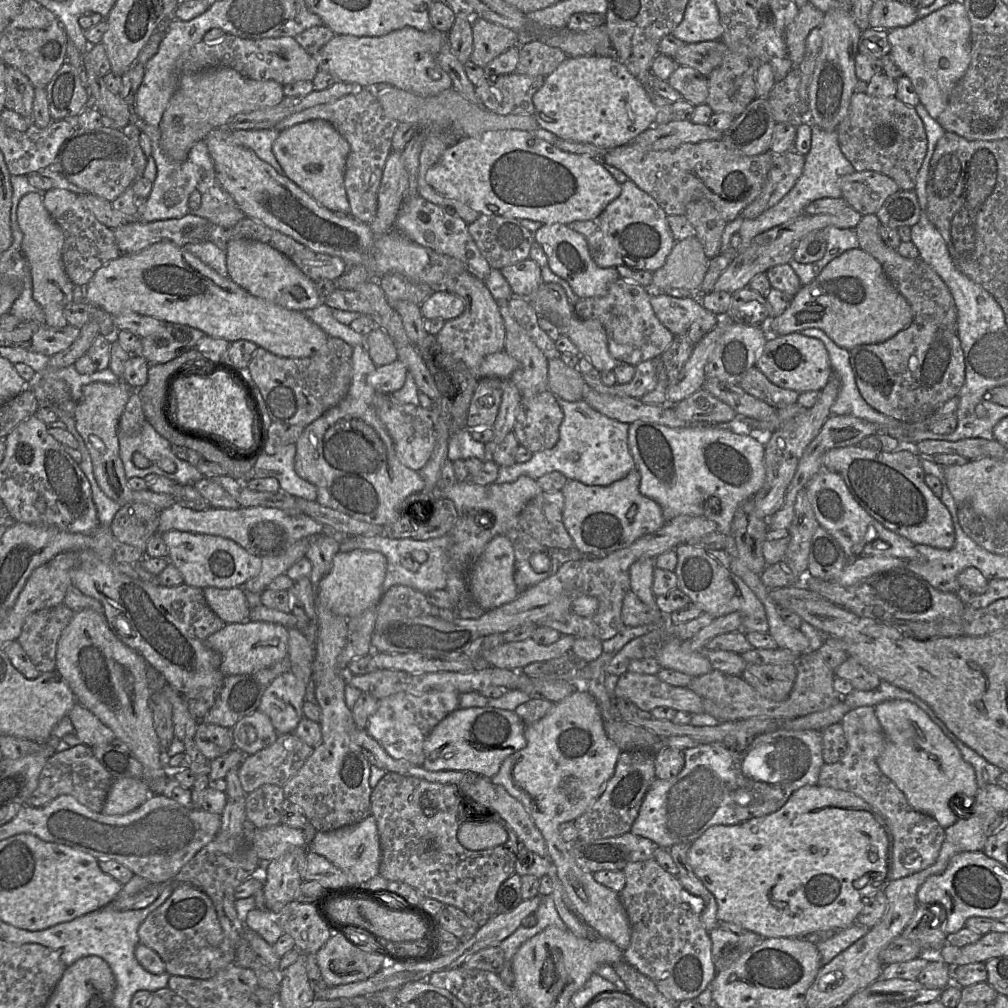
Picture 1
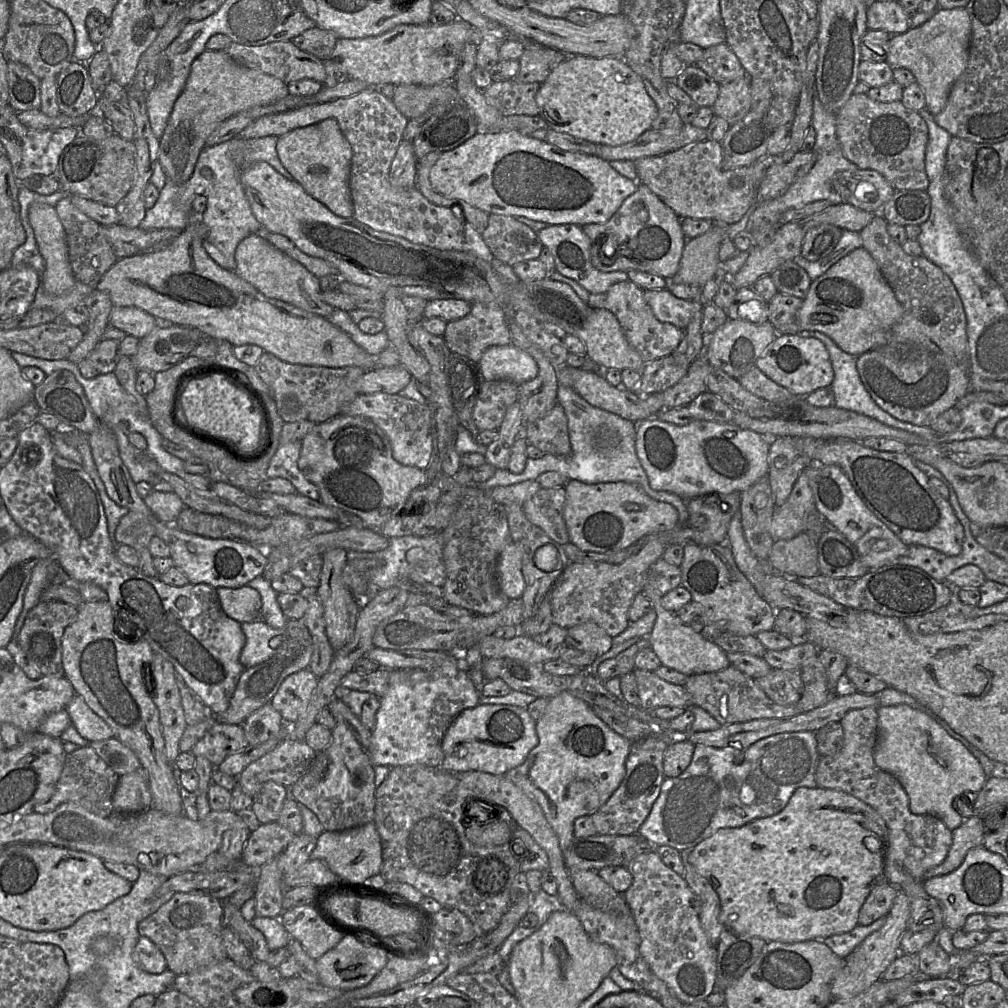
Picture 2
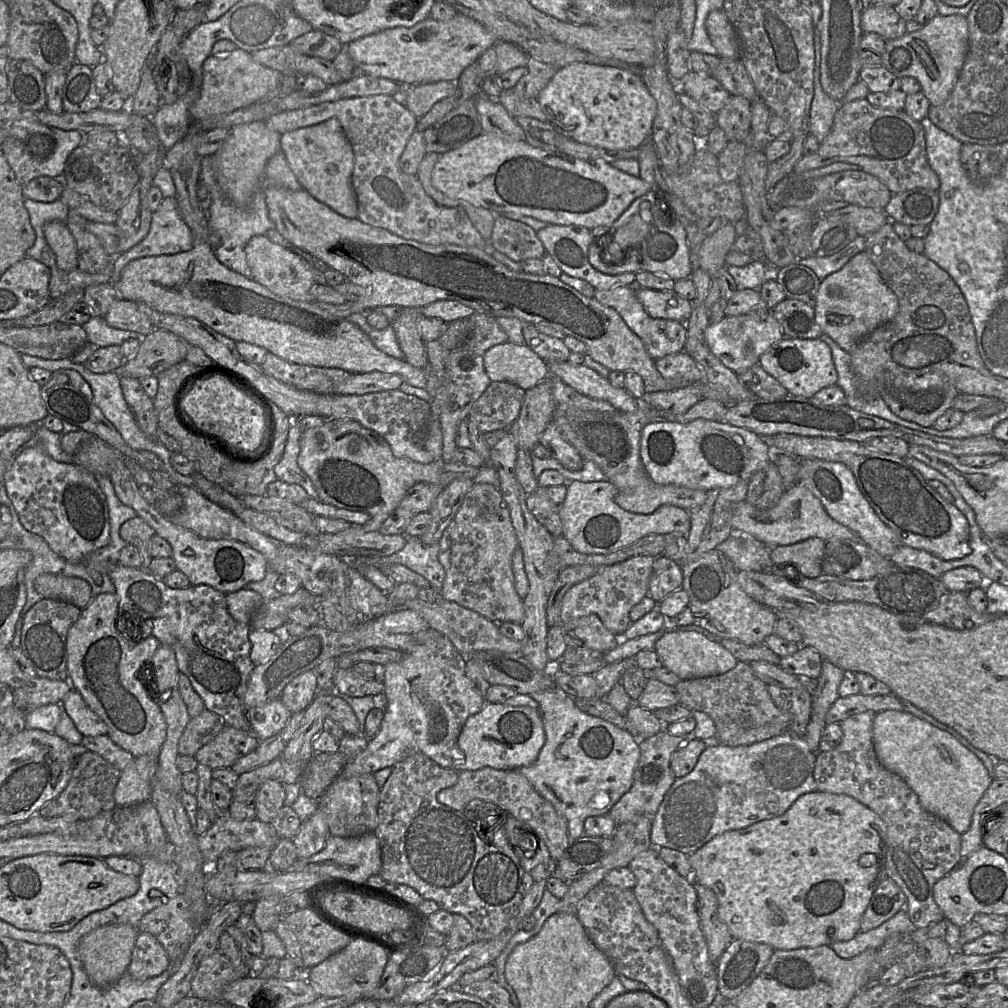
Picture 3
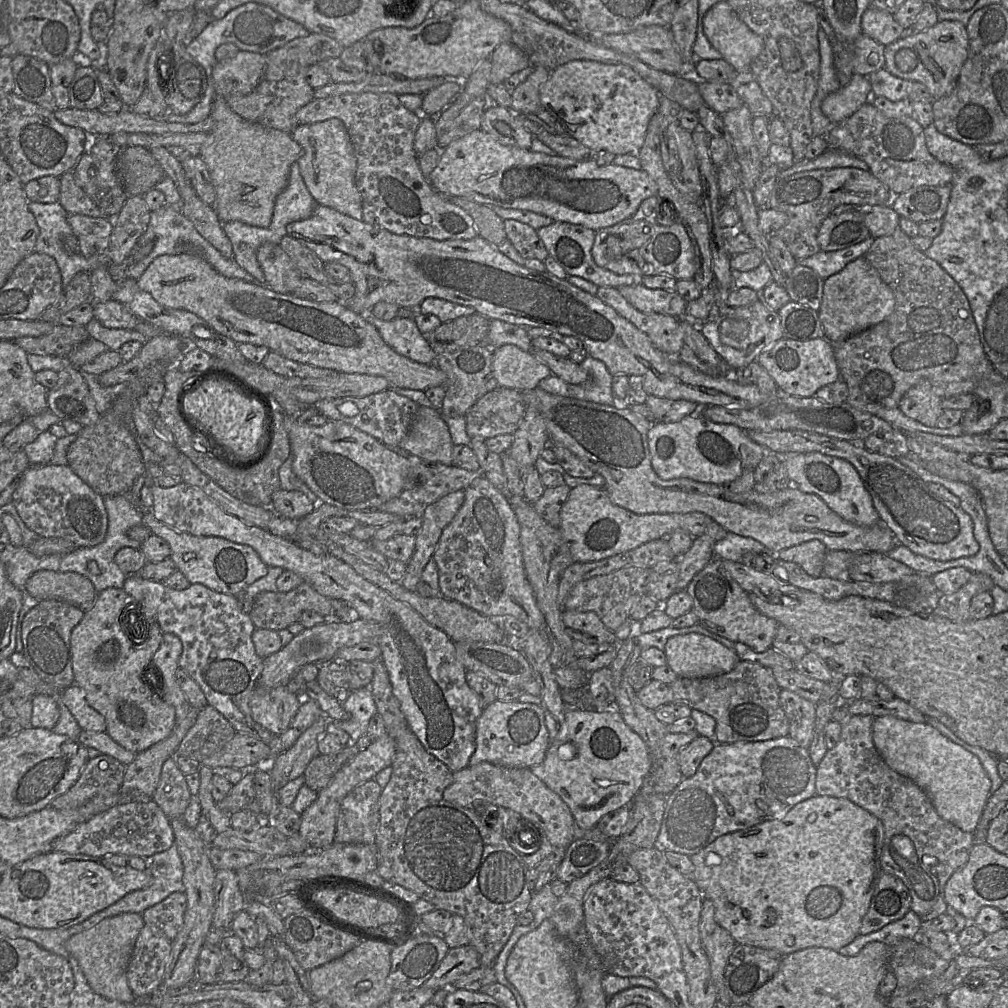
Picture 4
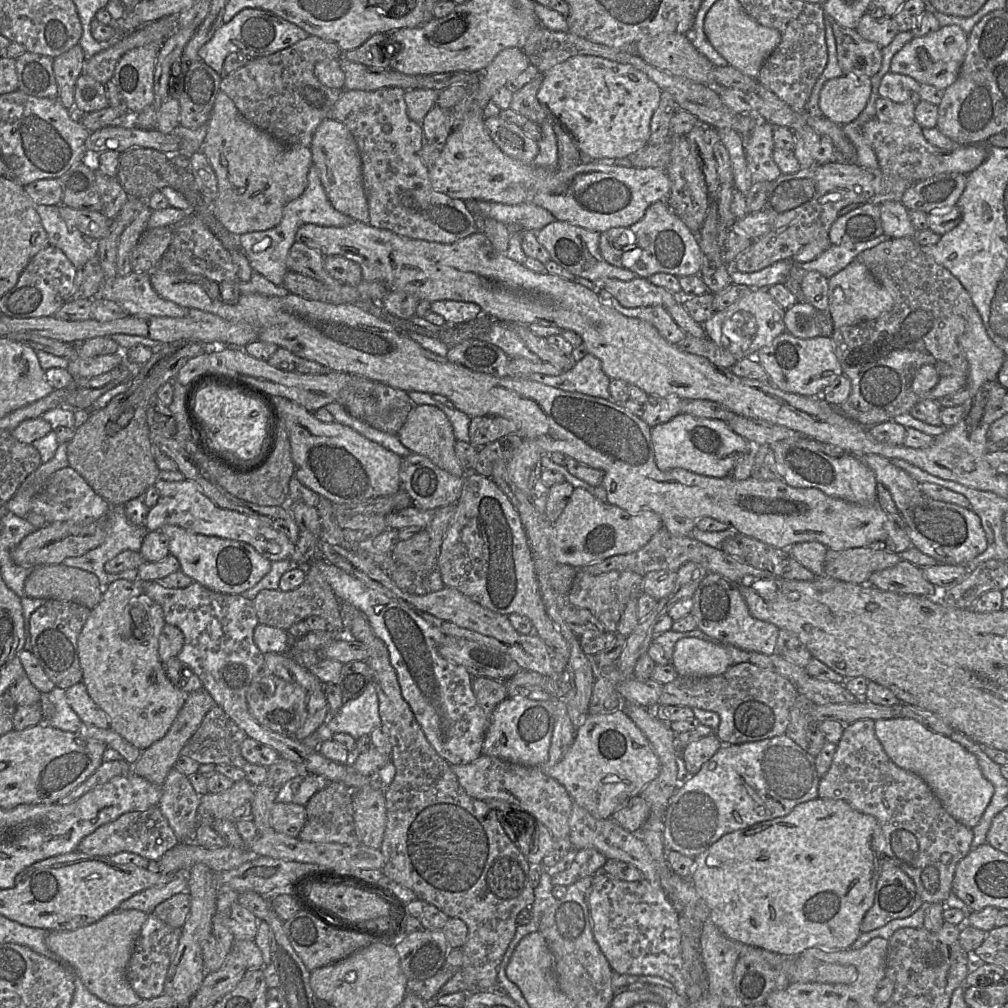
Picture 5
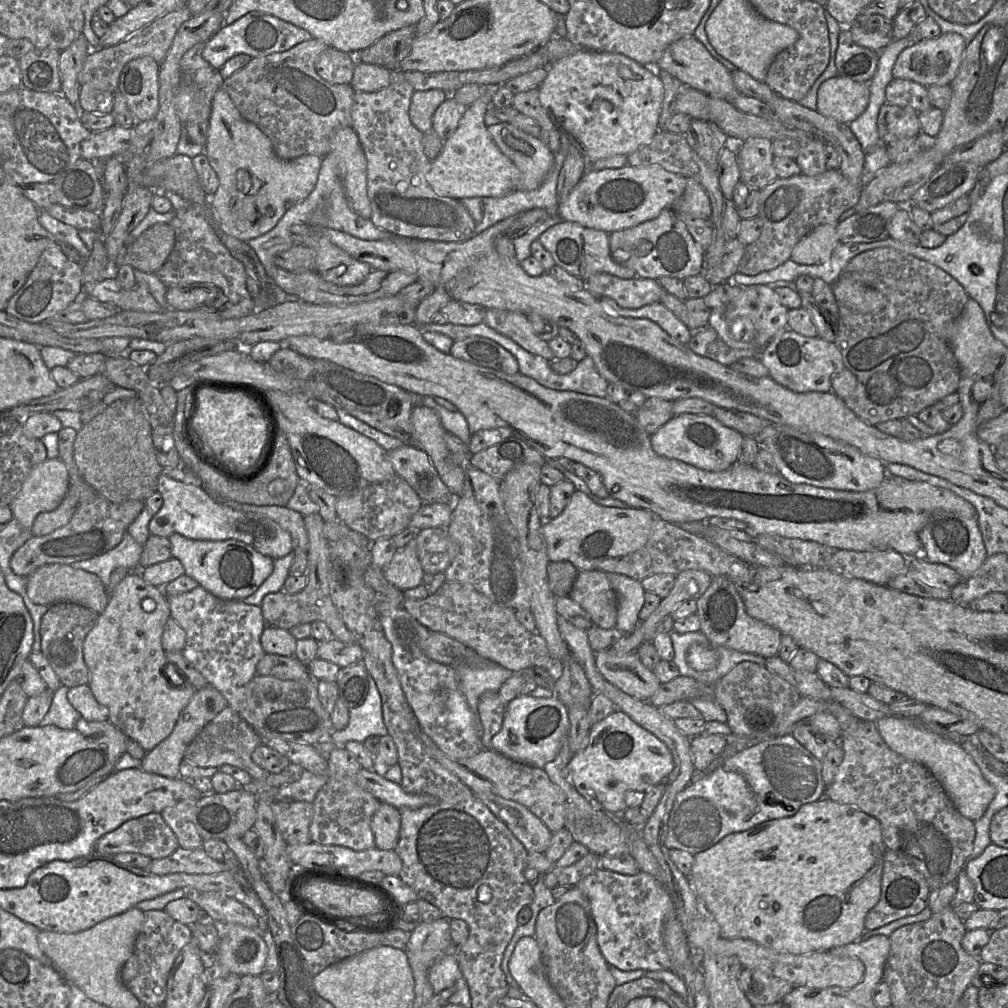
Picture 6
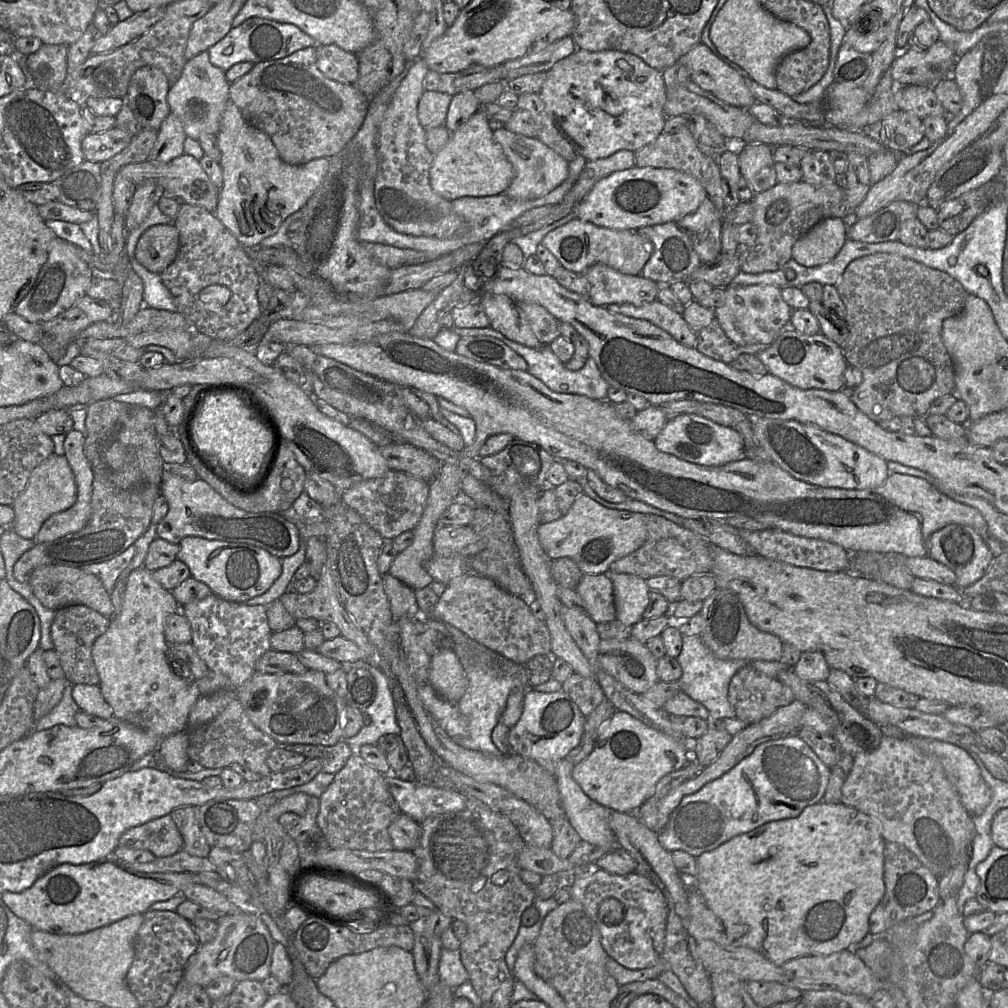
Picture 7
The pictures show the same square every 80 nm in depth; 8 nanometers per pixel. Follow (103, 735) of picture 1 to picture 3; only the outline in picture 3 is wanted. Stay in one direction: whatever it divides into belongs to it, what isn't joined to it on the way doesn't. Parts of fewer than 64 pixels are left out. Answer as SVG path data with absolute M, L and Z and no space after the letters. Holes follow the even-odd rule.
M71 689L62 699L61 707L83 736L107 735L107 724L85 703L82 695Z

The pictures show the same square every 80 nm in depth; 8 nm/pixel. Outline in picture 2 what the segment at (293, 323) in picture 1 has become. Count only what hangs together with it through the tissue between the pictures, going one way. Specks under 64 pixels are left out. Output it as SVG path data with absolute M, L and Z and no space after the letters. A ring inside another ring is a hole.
M191 217L184 231L169 241L164 248L118 259L98 282L96 290L107 293L114 307L137 307L155 318L167 320L174 325L196 328L203 337L224 340L233 346L258 345L264 352L271 353L287 363L328 368L356 366L364 370L378 367L376 356L358 346L346 332L327 318L268 298L239 277L235 271L221 268L207 254L203 247L204 240L205 225L201 218Z

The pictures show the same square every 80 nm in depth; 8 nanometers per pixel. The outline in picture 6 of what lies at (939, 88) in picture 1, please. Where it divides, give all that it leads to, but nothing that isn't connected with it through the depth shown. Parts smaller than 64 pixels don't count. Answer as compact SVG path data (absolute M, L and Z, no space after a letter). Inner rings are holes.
M942 33L937 38L913 43L898 55L892 76L896 79L911 80L926 87L949 85L957 74L965 48L963 37L957 33Z

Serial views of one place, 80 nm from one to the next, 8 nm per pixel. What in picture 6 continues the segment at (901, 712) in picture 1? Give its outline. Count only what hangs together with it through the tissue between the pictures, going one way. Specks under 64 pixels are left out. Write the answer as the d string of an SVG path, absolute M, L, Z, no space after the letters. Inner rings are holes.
M888 716L876 721L876 727L891 750L922 764L932 773L960 814L973 822L978 820L995 797L996 789L958 743L926 730L921 723L919 718Z

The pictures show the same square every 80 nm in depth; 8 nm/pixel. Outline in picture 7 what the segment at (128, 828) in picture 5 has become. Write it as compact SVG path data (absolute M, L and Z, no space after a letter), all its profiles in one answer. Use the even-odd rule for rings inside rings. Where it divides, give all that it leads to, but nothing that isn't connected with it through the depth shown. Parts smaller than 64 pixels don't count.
M170 815L126 830L118 847L151 852L156 858L172 856L183 848L183 838Z

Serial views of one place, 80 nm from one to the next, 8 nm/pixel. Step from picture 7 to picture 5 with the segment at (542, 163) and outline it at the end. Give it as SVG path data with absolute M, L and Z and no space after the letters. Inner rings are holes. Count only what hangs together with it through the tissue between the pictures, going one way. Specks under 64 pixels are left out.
M500 116L486 118L484 125L492 140L506 155L526 165L534 163L539 153L538 142L527 135L522 127Z

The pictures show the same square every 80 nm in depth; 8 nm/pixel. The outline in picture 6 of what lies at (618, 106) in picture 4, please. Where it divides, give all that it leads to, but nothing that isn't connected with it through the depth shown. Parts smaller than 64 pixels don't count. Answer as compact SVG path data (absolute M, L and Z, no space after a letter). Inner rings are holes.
M580 51L573 55L564 57L554 63L552 63L547 70L547 76L543 83L540 85L539 98L542 106L546 112L550 115L553 122L581 152L581 154L589 162L614 156L614 155L629 155L641 147L649 144L655 134L659 131L659 117L662 110L662 103L664 99L664 85L659 75L650 66L642 65L632 58L629 58L623 54L610 53L610 52L594 52L594 51Z

